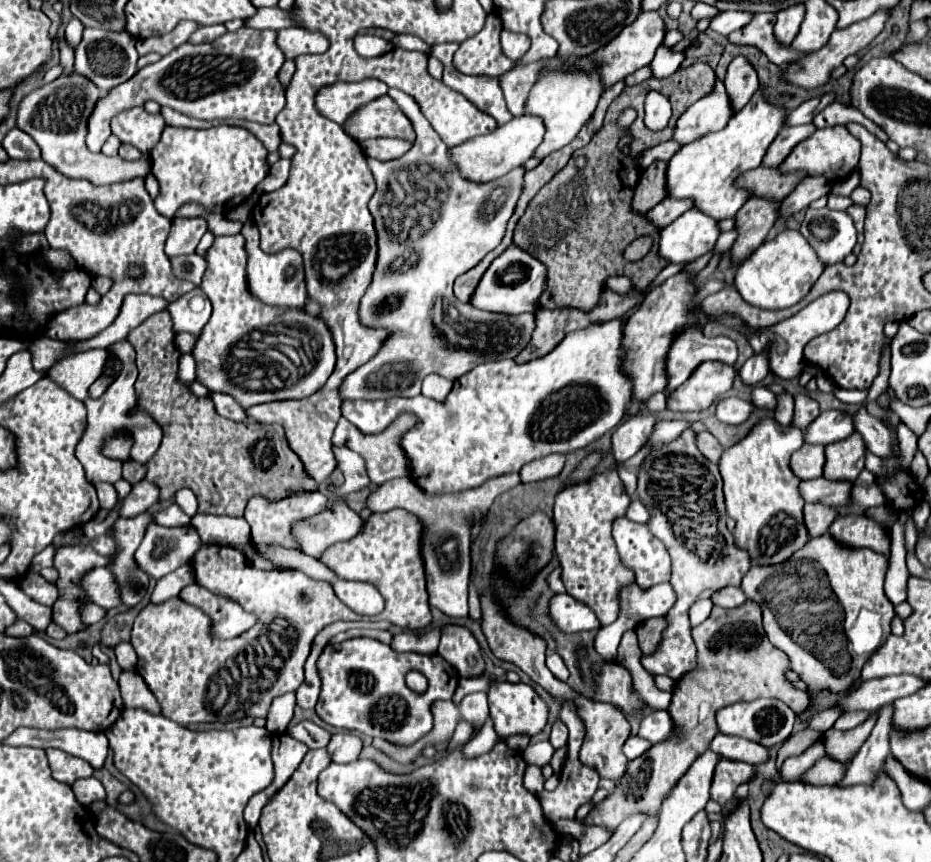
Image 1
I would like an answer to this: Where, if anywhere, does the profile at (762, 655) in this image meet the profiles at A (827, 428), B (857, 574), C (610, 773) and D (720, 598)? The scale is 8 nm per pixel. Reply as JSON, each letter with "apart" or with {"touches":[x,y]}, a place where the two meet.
{"A":"apart","B":{"touches":[767,635]},"C":{"touches":[625,772]},"D":{"touches":[731,607]}}

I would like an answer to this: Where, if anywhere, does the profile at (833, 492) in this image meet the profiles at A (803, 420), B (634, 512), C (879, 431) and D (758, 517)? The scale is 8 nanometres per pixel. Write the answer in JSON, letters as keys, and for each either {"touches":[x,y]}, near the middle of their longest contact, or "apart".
{"A":"apart","B":"apart","C":"apart","D":{"touches":[800,491]}}

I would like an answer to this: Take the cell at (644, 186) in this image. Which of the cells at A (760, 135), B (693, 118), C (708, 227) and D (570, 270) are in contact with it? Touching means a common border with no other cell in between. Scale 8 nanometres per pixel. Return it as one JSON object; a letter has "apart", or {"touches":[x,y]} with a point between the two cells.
{"A":{"touches":[666,179]},"B":"apart","C":"apart","D":{"touches":[633,195]}}

